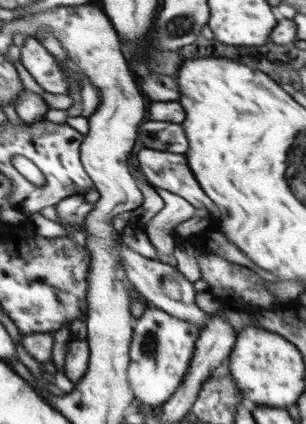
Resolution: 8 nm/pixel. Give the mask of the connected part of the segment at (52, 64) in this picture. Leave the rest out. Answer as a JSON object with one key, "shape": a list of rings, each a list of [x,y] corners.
{"shape":[[[27,37],[20,48],[21,61],[24,68],[48,94],[69,94],[71,80],[65,75],[65,70],[47,48],[36,40]]]}

